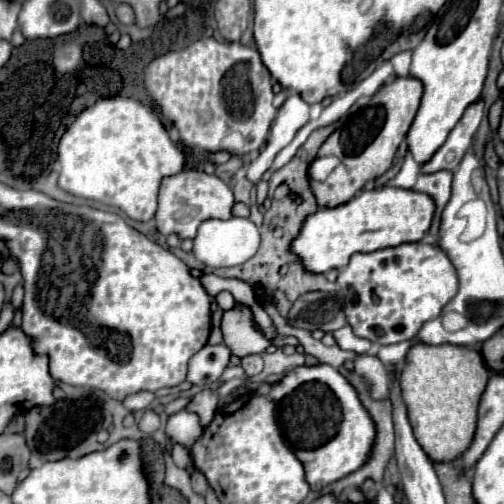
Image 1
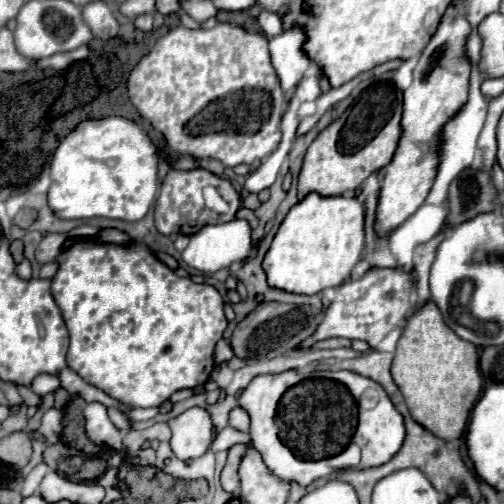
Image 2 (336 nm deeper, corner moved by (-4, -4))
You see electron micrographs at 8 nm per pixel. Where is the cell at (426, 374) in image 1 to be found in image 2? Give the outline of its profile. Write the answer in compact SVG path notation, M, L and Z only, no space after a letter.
M430 300L420 306L402 328L392 360L392 376L400 388L412 418L434 432L438 438L452 442L462 436L468 416L482 390L476 346L462 340L446 326L442 312Z

